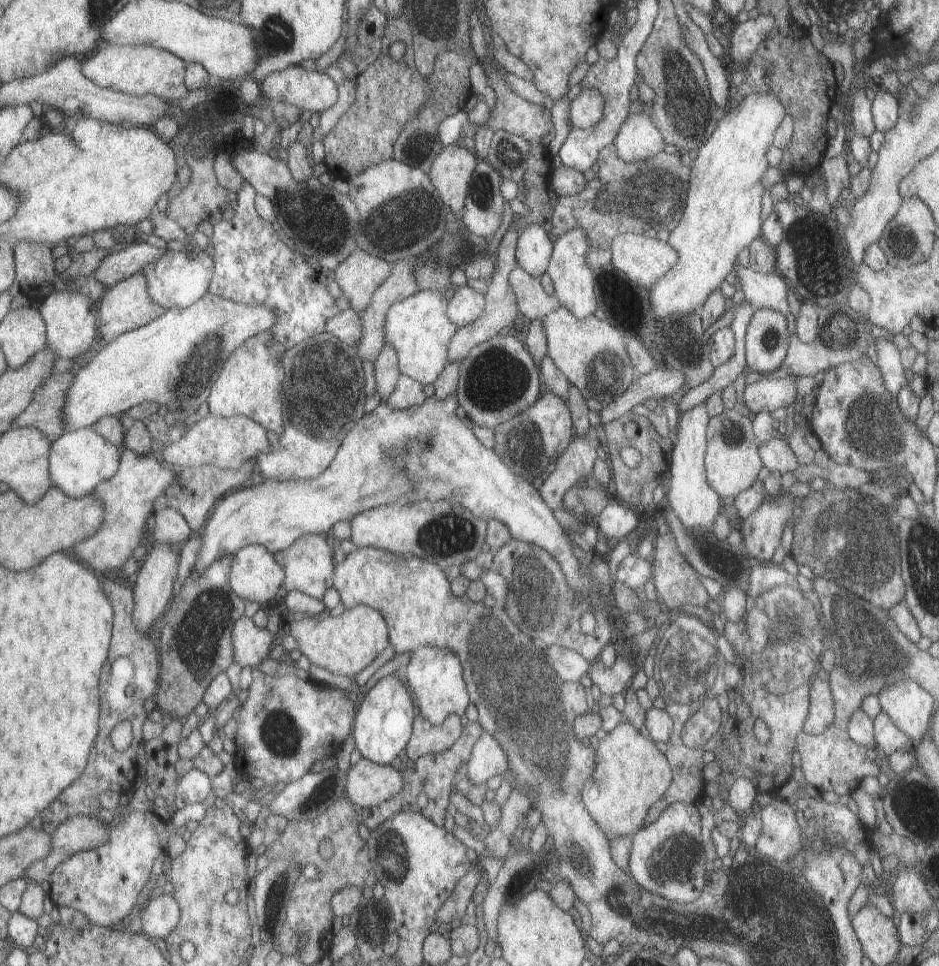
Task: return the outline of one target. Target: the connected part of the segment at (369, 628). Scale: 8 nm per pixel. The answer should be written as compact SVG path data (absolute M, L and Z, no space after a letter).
M355 606L347 608L341 616L307 616L305 620L287 620L285 628L291 632L291 636L299 642L301 652L315 662L317 666L333 672L335 676L347 676L353 680L355 674L359 674L369 662L375 660L375 656L389 644L387 642L387 624L383 620L385 616L371 608L371 606Z

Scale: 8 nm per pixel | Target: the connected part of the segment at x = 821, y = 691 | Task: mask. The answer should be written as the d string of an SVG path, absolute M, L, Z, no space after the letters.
M815 678L811 684L811 706L807 720L803 724L803 732L811 736L823 734L835 720L835 698L831 690L831 682Z

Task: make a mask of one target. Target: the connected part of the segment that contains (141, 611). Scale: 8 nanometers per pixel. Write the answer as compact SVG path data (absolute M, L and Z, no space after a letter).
M149 546L149 556L145 558L145 564L141 568L141 572L137 574L137 586L135 586L135 602L137 608L133 612L135 616L135 626L139 628L141 634L149 632L151 626L157 622L157 618L171 608L171 600L175 600L175 580L179 574L179 554L171 548L171 546Z

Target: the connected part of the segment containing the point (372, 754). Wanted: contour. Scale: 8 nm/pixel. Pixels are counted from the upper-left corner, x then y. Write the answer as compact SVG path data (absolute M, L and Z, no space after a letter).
M385 676L381 678L363 698L363 704L357 714L357 726L355 726L355 746L363 754L363 758L369 758L381 766L389 764L403 748L407 748L407 742L413 736L413 724L417 720L417 706L415 698L405 688L405 684L397 676Z

